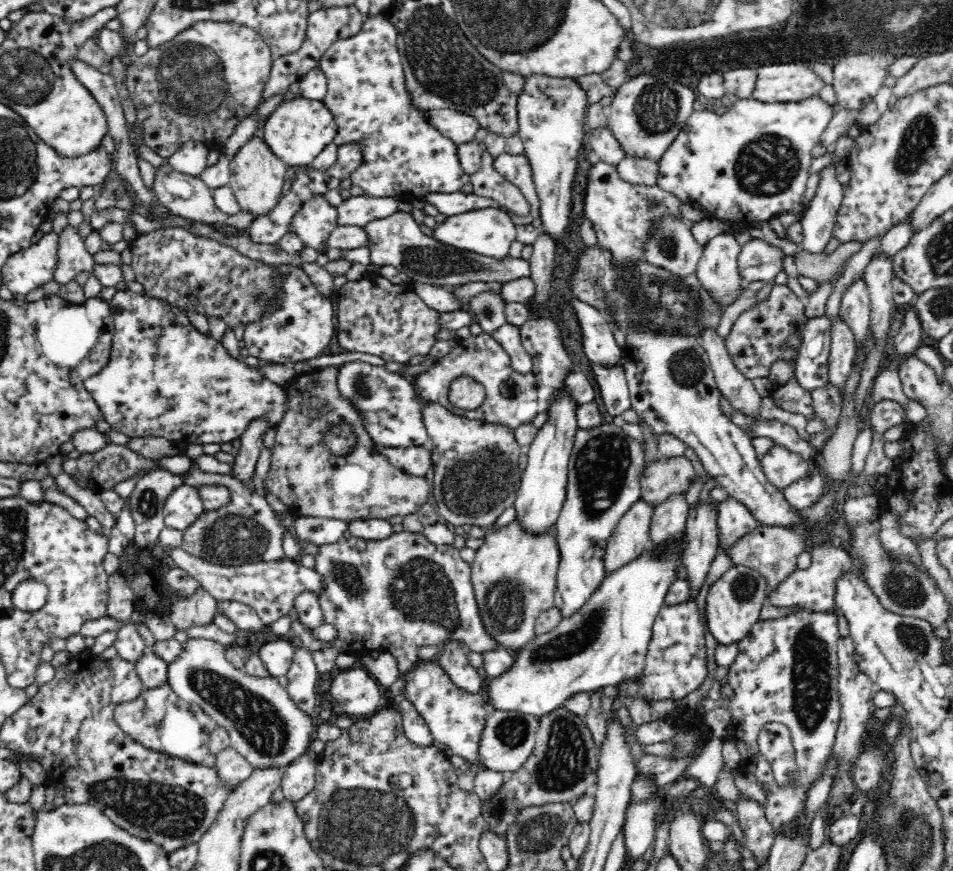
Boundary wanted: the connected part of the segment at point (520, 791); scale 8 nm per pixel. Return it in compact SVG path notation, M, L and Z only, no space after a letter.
M560 706L539 718L530 758L518 770L511 772L511 777L502 782L488 800L480 798L482 817L492 832L504 835L523 808L554 803L570 803L573 806L579 798L592 791L597 782L597 768L594 738L585 718Z

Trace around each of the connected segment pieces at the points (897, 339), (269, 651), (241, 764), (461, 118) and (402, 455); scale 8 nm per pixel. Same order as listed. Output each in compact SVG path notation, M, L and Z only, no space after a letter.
M908 305L899 332L894 336L894 348L896 348L900 358L915 354L917 348L923 342L922 334L924 334L924 329L915 308Z
M278 639L264 643L257 650L260 661L269 672L270 677L280 678L286 676L291 667L295 651L295 642L292 640Z
M232 747L220 751L216 757L214 769L218 773L220 785L226 789L236 788L254 770L254 767Z
M451 108L422 111L422 113L426 115L426 121L434 129L456 144L474 141L474 134L480 128L480 123L474 117Z
M412 446L412 448L385 448L384 455L395 468L412 476L424 478L432 470L431 452L429 446Z

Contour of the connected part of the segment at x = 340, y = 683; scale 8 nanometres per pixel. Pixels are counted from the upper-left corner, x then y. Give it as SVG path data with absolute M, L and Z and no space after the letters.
M353 666L339 673L331 683L330 695L345 715L360 718L373 714L380 706L380 686L366 669Z

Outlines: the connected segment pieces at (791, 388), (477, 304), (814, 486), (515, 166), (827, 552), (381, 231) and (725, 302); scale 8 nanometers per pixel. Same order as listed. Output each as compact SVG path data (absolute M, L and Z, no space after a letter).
M790 357L787 361L792 366L793 375L782 385L774 386L770 392L770 397L774 404L792 414L802 414L804 417L810 417L815 411L814 402L812 402L811 391L800 386L795 377L795 360L797 357Z
M484 290L464 304L464 310L472 314L473 322L479 324L484 333L490 333L507 323L506 301L500 292Z
M813 470L810 476L800 478L797 482L782 489L781 492L790 506L800 510L818 501L820 496L823 496L826 486L827 483L823 476L817 470Z
M502 153L493 159L493 165L504 179L514 183L520 189L520 193L524 195L530 206L527 216L510 213L510 219L517 225L527 225L539 218L540 199L533 181L532 165L529 163L528 157L525 154Z
M830 544L820 545L812 552L812 566L806 570L796 569L777 589L769 593L769 599L774 606L802 606L810 611L832 611L835 608L837 582L849 572L854 573L858 566L853 564L854 556Z
M398 211L392 216L374 219L366 224L365 229L371 240L369 244L370 265L379 268L395 266L416 283L447 287L480 280L487 283L494 281L502 286L519 278L531 278L530 261L524 257L512 257L506 254L504 258L492 258L444 244L422 233L418 223L408 212Z
M722 231L720 234L710 238L706 244L703 245L702 256L698 260L696 274L703 288L707 292L711 292L711 295L723 306L725 309L730 306L732 302L738 298L740 294L740 288L743 288L746 284L742 279L738 278L738 256L741 251L741 246L735 239L732 231Z

